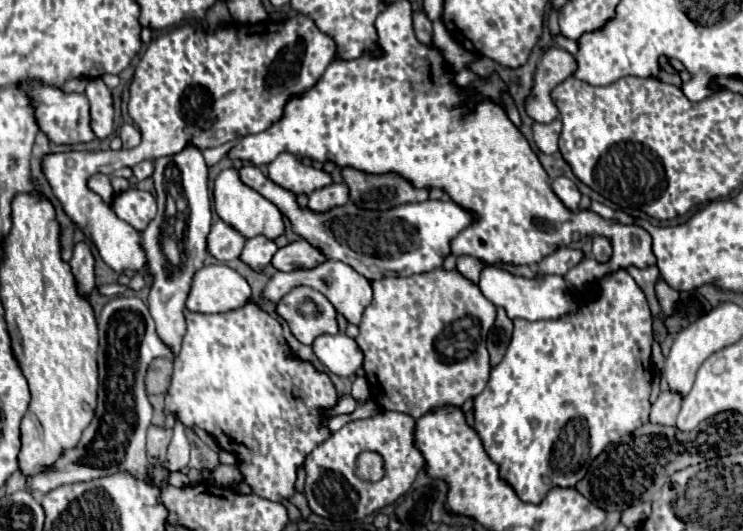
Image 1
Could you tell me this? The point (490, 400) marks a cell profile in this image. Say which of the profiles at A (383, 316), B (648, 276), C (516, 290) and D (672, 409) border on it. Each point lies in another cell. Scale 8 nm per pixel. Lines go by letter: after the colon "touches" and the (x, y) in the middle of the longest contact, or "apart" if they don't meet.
A: touches (485, 384)
B: touches (641, 290)
C: touches (551, 318)
D: touches (649, 412)

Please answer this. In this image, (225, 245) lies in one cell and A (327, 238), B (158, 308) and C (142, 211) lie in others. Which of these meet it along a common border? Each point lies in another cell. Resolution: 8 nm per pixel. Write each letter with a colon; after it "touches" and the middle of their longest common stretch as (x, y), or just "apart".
A: apart
B: touches (205, 240)
C: apart

